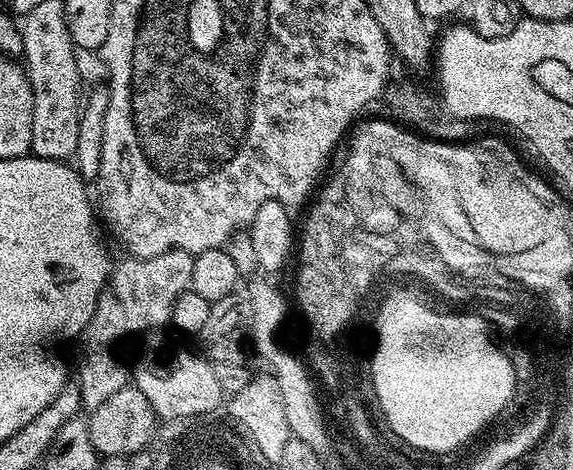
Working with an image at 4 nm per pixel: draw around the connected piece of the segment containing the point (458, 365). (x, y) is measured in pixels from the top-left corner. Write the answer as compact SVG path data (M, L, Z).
M412 303L393 305L385 312L384 318L381 319L381 343L378 345L377 360L370 364L370 376L374 381L376 398L380 402L382 412L386 415L387 422L392 426L392 430L396 430L396 434L400 434L400 438L404 438L404 442L422 451L450 454L454 452L453 448L468 443L489 420L496 419L501 412L503 415L509 409L515 388L513 362L505 351L502 353L496 345L490 344L488 330L490 330L489 325L478 315L467 319L451 319L445 316L435 316L434 313L426 312L426 307Z

